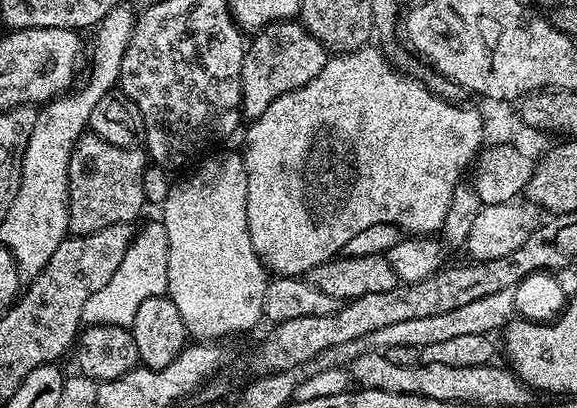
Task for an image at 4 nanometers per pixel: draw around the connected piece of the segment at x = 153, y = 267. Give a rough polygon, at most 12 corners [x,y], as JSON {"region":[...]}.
{"region":[[139,229],[120,268],[82,309],[87,327],[133,327],[166,294],[168,232]]}

